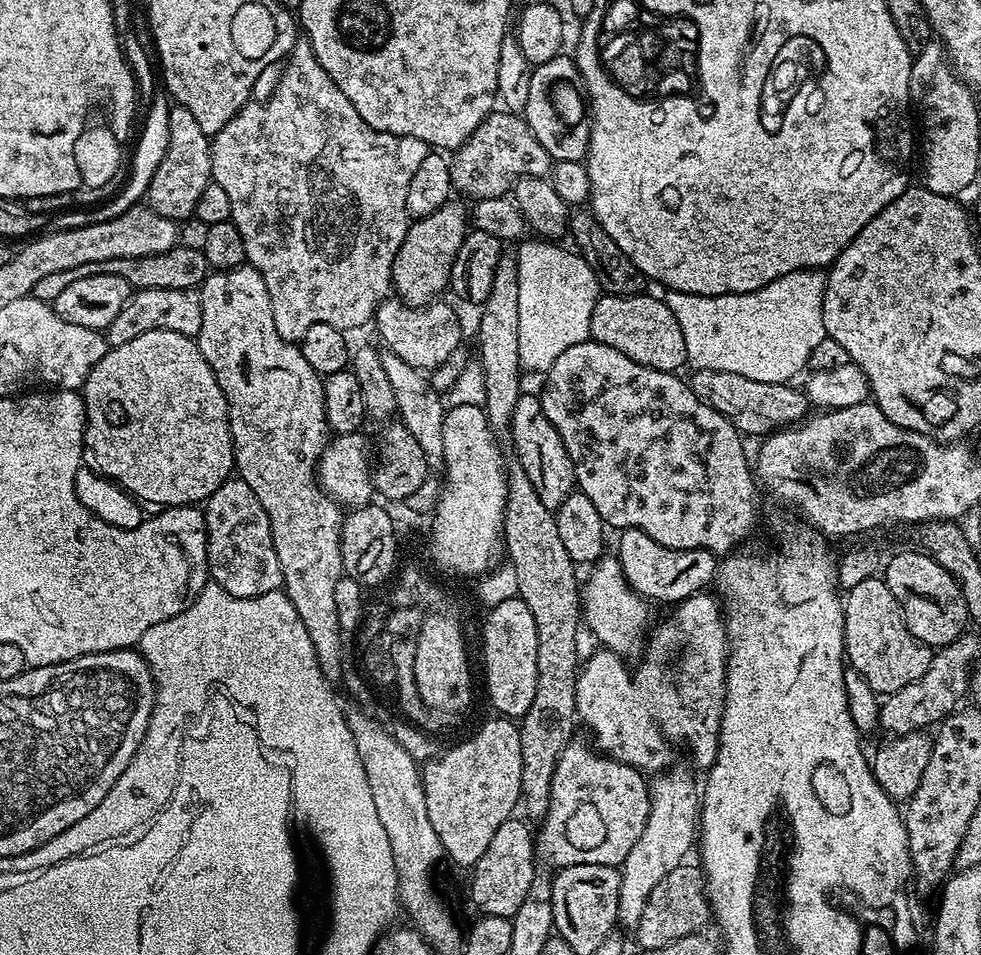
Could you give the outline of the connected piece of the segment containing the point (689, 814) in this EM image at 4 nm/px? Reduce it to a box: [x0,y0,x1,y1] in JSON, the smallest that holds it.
[617,768,701,929]

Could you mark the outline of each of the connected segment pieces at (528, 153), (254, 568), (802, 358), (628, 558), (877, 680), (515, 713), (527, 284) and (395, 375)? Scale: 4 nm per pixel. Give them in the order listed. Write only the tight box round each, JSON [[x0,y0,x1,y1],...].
[[448,110,554,202],[203,478,284,598],[666,270,826,384],[618,528,718,606],[843,578,934,694],[484,595,538,718],[518,238,602,373],[380,350,446,473]]

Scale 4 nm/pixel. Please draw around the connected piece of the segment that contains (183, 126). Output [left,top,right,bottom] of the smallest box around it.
[146,104,212,222]

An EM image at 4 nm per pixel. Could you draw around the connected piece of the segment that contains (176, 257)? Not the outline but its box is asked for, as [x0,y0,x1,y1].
[32,246,210,302]

